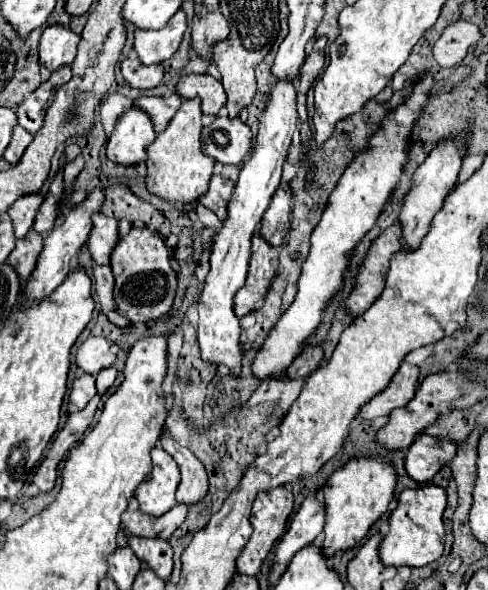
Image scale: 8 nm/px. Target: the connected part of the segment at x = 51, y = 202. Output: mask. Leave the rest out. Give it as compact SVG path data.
M62 157L62 163L60 163L60 171L56 173L54 181L50 183L50 189L42 201L42 205L38 207L36 211L36 219L34 219L34 229L38 233L44 233L44 231L50 231L56 221L58 221L58 203L60 203L60 195L64 193L64 185L62 185L62 167L64 167L66 159Z

